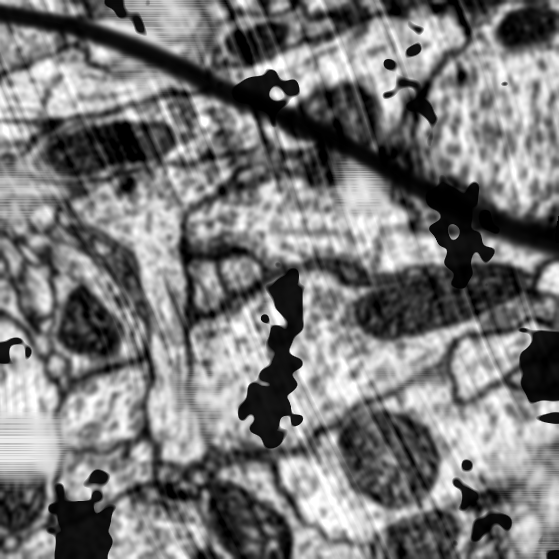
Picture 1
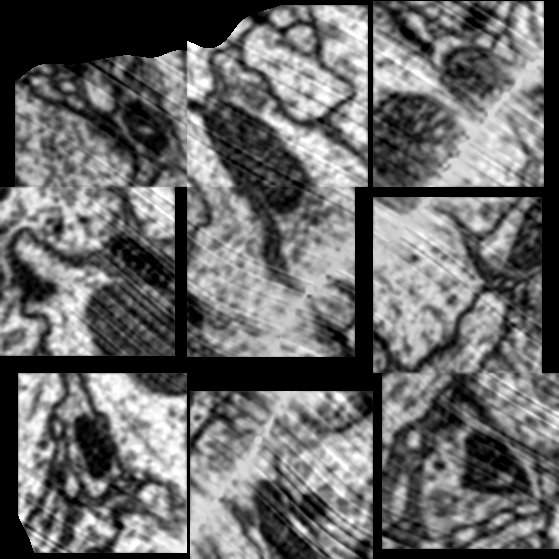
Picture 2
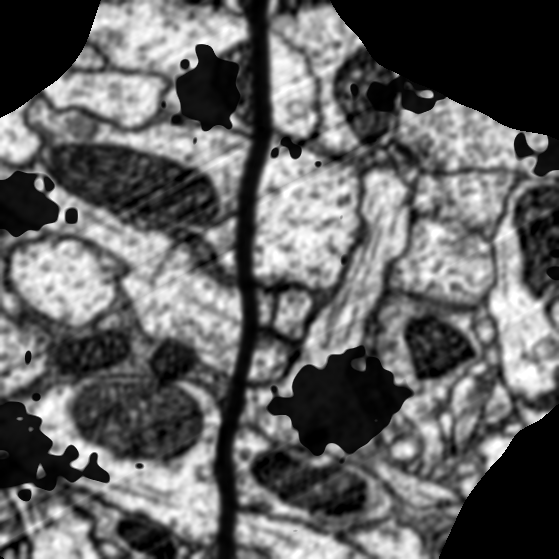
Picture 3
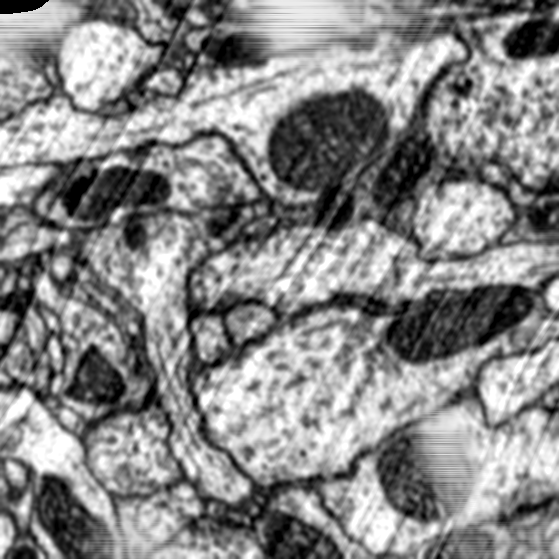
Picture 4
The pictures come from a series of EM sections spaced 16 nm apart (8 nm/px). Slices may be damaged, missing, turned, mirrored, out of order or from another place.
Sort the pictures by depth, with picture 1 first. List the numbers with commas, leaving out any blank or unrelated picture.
1, 3, 4, 2

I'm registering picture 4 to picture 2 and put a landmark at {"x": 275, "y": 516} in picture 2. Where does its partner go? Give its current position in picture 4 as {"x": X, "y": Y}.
{"x": 133, "y": 189}

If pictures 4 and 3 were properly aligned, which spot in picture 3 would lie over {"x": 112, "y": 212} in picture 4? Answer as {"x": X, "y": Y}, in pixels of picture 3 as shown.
{"x": 324, "y": 467}

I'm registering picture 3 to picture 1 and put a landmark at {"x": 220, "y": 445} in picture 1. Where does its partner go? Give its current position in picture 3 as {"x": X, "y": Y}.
{"x": 351, "y": 175}

